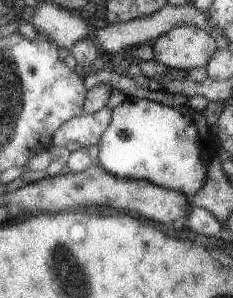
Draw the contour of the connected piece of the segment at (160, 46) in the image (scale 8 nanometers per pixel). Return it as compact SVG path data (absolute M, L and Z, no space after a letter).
M187 25L169 29L149 45L155 62L185 72L205 66L217 50L215 37L209 31Z

